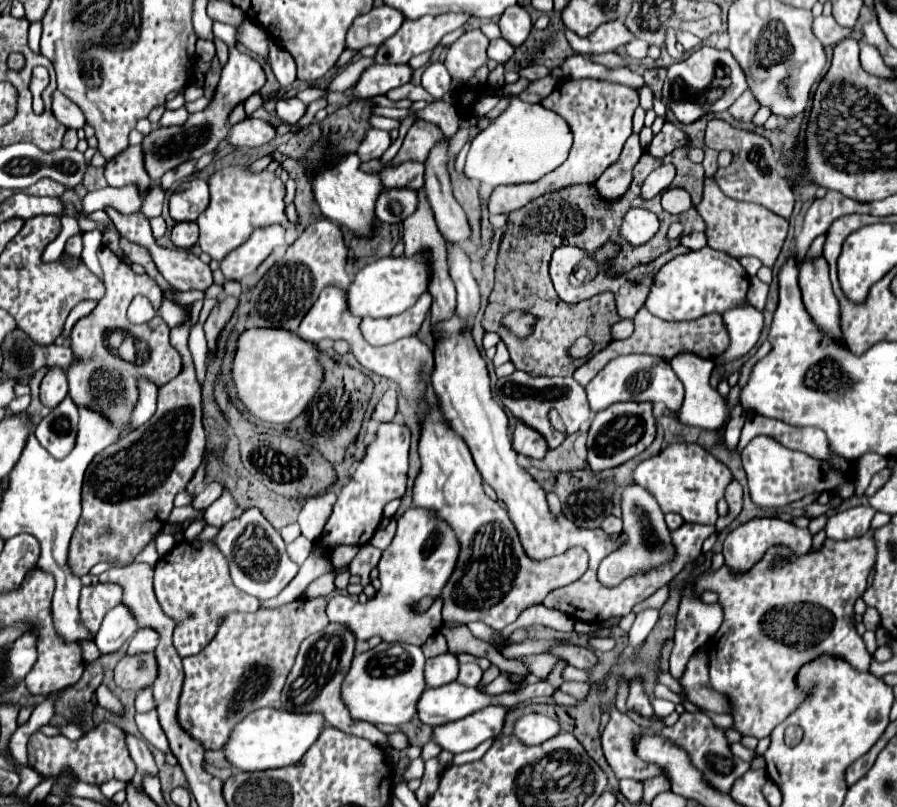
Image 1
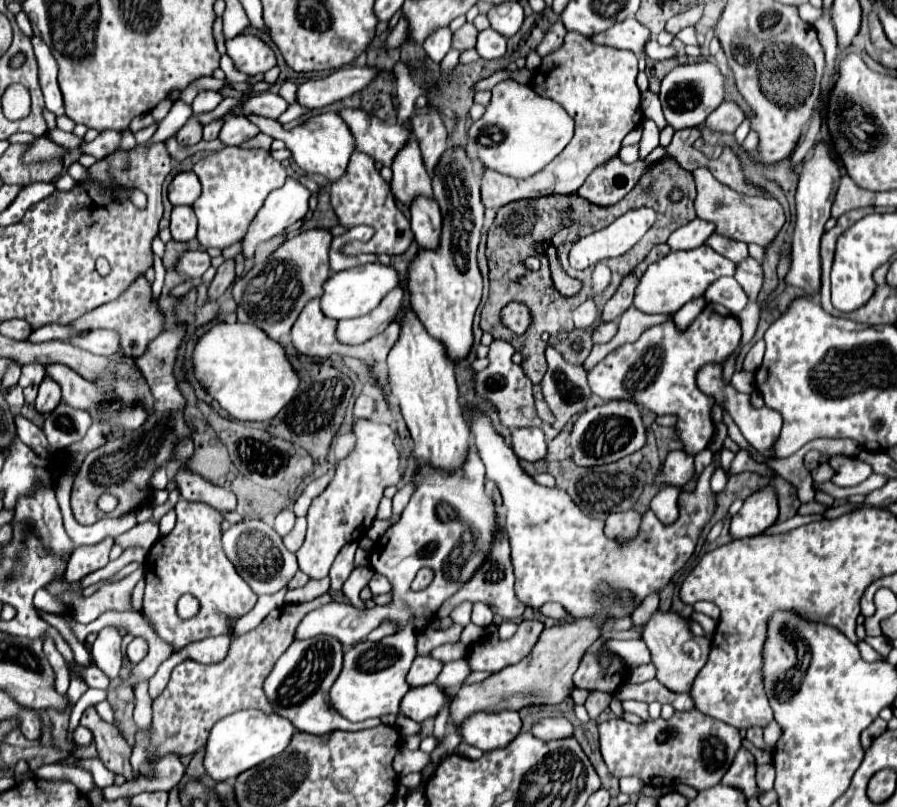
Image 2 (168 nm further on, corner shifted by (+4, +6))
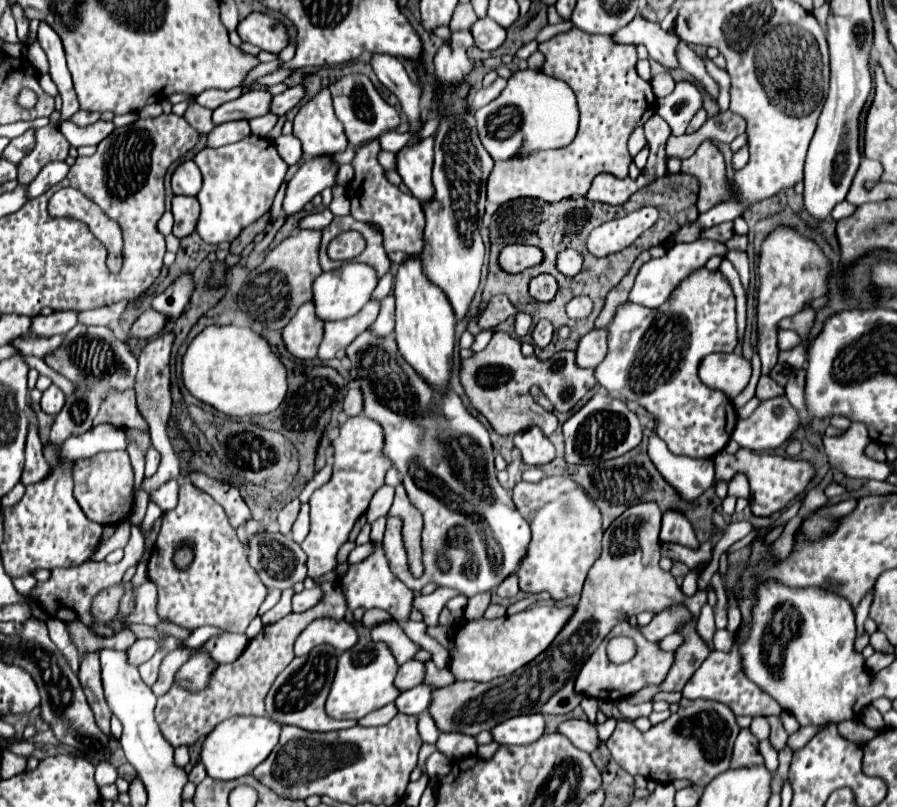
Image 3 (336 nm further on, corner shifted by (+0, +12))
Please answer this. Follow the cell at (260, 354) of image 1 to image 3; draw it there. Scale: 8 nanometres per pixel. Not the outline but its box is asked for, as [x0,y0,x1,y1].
[182,326,286,416]

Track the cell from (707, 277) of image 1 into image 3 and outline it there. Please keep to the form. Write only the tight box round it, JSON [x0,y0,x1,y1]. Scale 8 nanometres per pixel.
[628,238,726,308]

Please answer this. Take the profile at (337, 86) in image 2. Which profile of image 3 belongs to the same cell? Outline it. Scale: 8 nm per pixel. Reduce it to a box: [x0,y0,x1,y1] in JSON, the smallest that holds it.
[270,86,304,116]

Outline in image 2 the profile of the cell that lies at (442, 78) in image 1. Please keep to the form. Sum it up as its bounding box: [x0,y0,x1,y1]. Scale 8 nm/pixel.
[424,28,452,64]

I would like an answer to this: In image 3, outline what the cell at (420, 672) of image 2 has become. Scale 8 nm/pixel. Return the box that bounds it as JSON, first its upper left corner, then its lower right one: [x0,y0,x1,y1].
[396,660,424,692]

